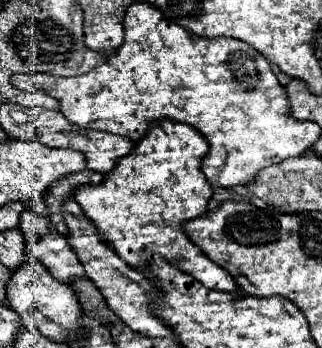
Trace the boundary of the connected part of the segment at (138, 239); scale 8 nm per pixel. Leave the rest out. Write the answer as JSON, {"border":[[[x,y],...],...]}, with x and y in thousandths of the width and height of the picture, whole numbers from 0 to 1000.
{"border":[[[503,339],[472,351],[466,374],[422,408],[410,437],[373,454],[323,506],[323,523],[236,540],[230,575],[242,575],[261,621],[286,632],[298,661],[311,661],[311,684],[410,770],[429,776],[435,764],[447,776],[441,724],[484,724],[634,822],[727,839],[739,822],[714,787],[646,747],[621,713],[590,713],[602,701],[565,667],[571,638],[602,632],[646,603],[658,540],[621,489],[621,466],[640,437],[646,408],[609,368]]]}

